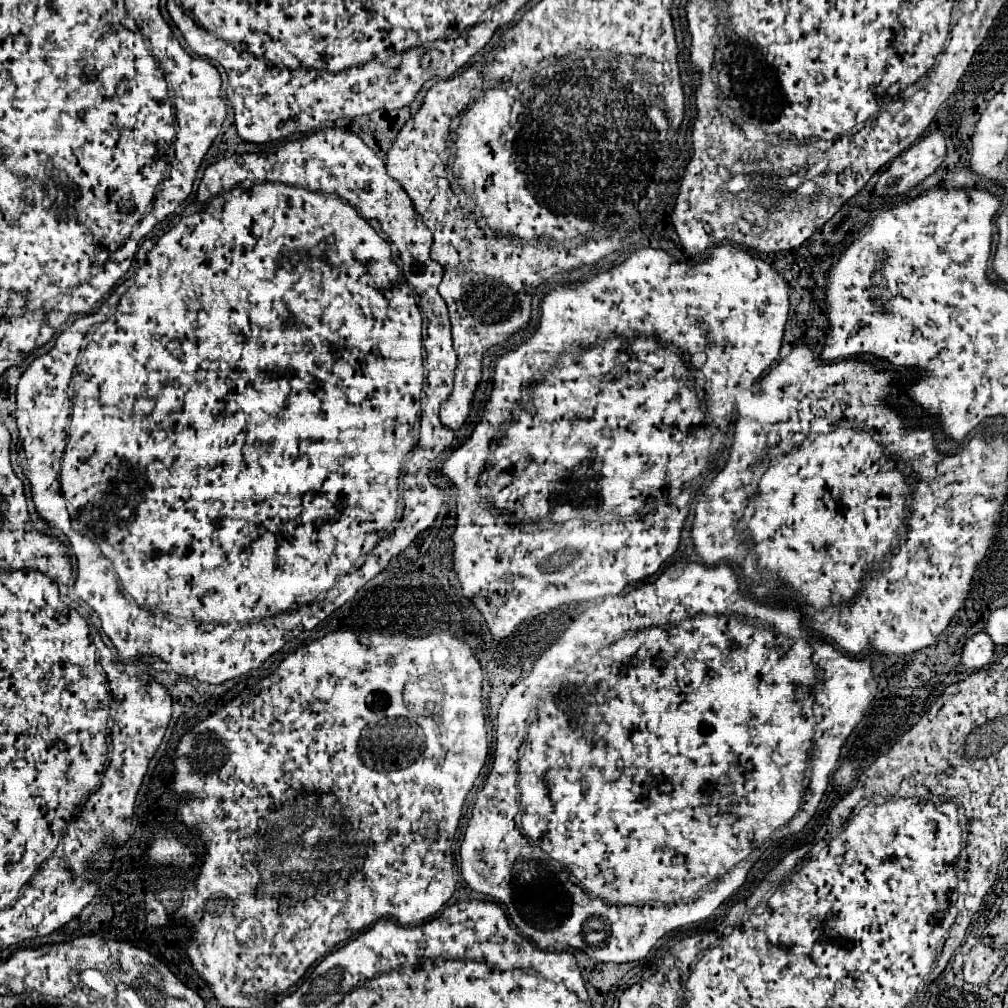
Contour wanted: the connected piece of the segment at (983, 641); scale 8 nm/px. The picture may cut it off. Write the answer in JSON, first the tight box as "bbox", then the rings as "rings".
{"bbox":[962,632,994,668],"rings":[[[976,632],[962,650],[962,664],[968,668],[984,668],[992,662],[994,658],[994,642],[986,632]]]}

